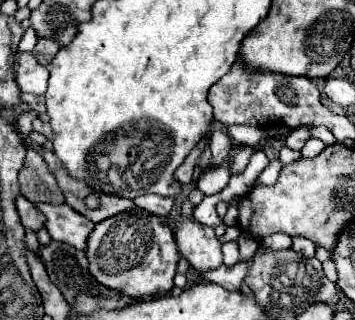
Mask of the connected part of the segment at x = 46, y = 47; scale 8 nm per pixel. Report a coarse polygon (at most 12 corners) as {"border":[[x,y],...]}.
{"border":[[38,39],[32,53],[48,65],[58,51],[54,39]]}

